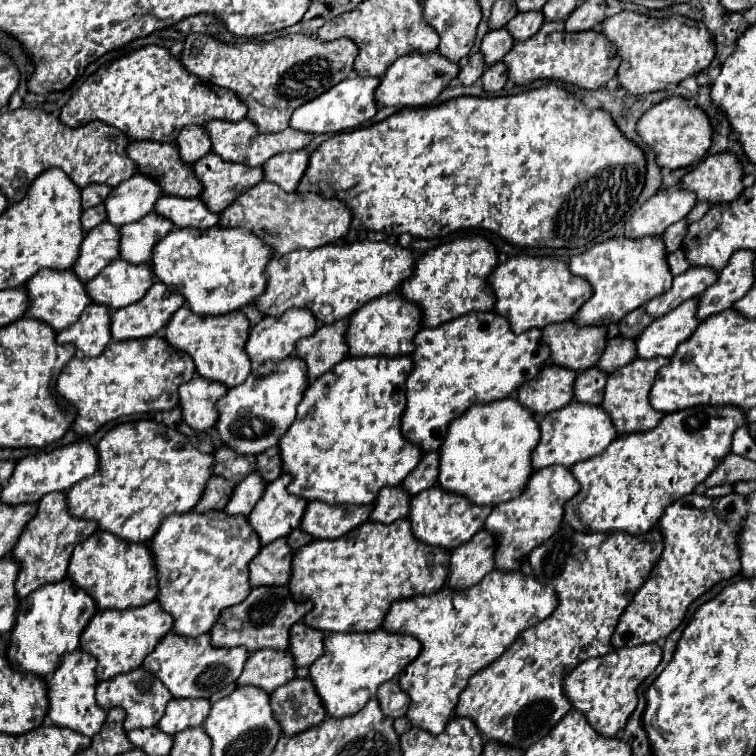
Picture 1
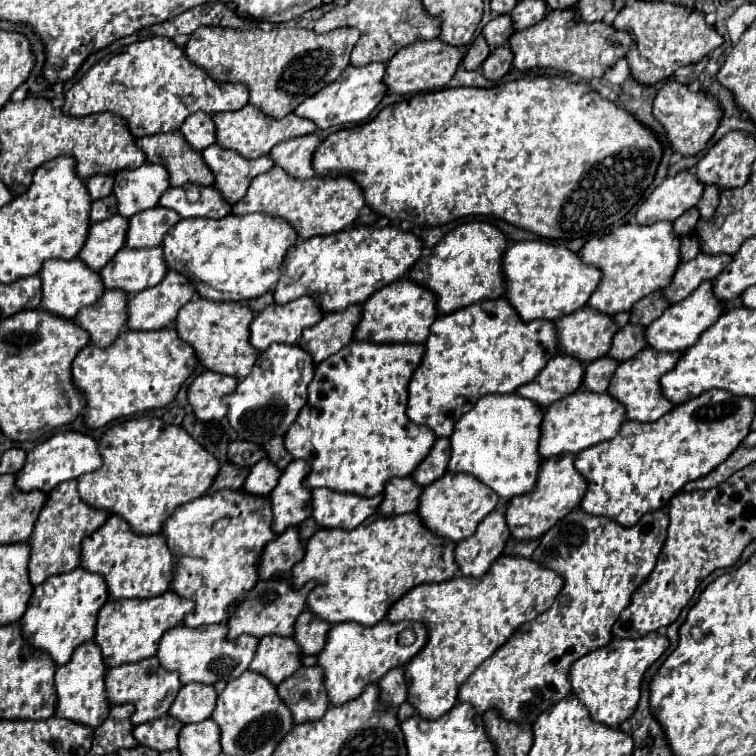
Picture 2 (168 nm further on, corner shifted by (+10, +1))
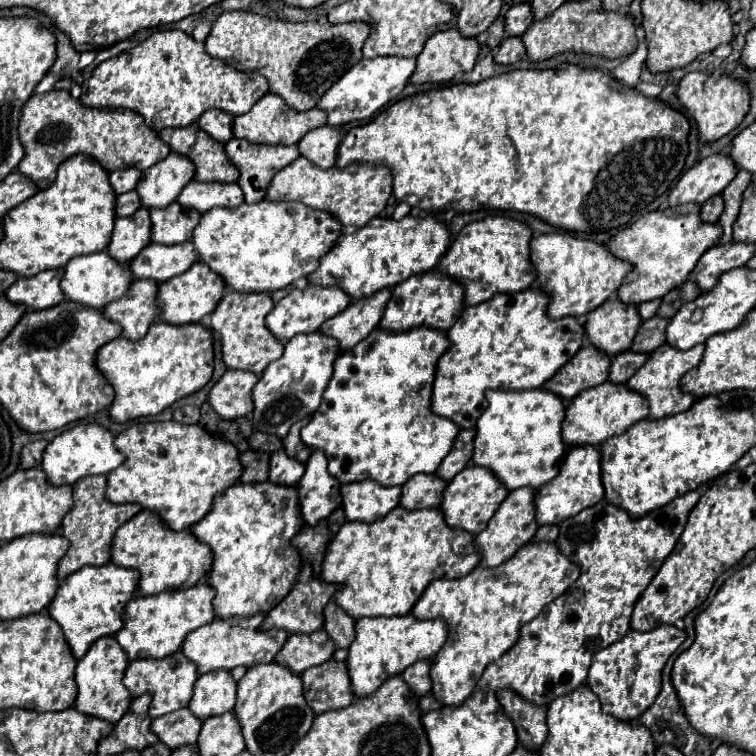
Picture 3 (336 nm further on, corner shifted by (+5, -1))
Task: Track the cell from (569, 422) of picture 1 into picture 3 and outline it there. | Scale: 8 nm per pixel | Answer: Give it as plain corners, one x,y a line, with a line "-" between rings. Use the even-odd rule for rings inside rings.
603,382
599,386
587,388
569,402
567,416
563,420
563,438
569,446
581,446
581,444
599,446
607,438
623,434
631,424
645,418
645,412
649,412
649,408
645,408
645,400
641,400
637,392
629,392
625,384

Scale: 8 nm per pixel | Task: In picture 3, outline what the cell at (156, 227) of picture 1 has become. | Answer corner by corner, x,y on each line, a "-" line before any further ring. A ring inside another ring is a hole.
171,202
167,208
153,208
151,240
159,244
181,244
193,236
193,228
199,224
201,214
193,208
185,208
179,202

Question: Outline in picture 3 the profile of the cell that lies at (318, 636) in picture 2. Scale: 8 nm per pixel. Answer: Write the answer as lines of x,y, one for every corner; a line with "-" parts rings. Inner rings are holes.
331,600
325,606
325,630
339,648
349,648
355,636
355,618

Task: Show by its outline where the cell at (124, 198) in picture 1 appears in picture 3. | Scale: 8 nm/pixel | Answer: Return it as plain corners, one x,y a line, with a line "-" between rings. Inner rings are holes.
171,152
165,160
145,172
137,186
137,194
145,208
165,208
179,196
183,186
193,180
193,176
193,160

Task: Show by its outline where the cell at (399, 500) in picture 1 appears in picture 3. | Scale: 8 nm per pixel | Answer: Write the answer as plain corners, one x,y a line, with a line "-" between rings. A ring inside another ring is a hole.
417,474
405,482
401,506
407,510
437,508
441,504
445,486
447,482
437,474

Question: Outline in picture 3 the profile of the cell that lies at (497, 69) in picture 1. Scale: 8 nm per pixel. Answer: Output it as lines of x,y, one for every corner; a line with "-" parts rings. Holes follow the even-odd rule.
509,36
501,42
501,46
497,48
495,52
495,62
497,64
515,64
523,58
525,54
525,48
523,48
523,42
519,36

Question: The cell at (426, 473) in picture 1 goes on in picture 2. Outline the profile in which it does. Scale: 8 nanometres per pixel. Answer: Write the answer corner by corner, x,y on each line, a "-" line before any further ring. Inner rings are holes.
438,438
428,456
424,458
424,462
420,462
420,466
412,472
412,478
416,480
418,486
424,488
426,484
432,484
434,480
444,476
446,464
448,464
448,438

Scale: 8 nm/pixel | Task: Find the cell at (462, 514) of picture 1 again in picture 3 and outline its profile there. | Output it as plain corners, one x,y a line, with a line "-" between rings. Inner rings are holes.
469,464
447,484
447,488
443,492
441,510
445,514
445,522
451,528
461,528
471,534
479,534
485,530
487,522
497,512
497,508
507,498
507,494
509,492
505,492
505,488
501,488
501,484
497,484
497,480
493,480
493,472
489,472
485,468
473,468
473,464

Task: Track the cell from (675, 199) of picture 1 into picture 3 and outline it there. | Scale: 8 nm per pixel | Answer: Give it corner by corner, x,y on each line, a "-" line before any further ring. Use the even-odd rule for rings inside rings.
713,154
699,160
689,172
681,176
673,192
669,194
669,204
689,204
699,202
703,204
711,196
723,192
727,184
735,178
737,166
729,154

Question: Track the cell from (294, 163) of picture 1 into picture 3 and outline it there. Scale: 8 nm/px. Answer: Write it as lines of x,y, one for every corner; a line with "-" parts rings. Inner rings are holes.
321,126
313,132
307,132
307,136
297,144
301,156
307,156
319,168
335,166
337,148
341,144
341,132
341,126

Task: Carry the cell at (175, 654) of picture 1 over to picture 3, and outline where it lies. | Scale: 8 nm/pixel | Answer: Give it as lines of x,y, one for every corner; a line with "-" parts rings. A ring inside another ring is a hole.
257,614
257,616
249,616
245,620
213,620
207,626
197,628
195,632
191,632
185,642
183,642
183,652
189,660
193,660
197,664
199,674
205,672
213,672
219,668
225,670
233,670
235,666
255,666
255,664
265,664
265,662
273,662
275,654
279,652
279,648
285,644
287,640
287,632
277,632
277,630
261,630
261,620
265,618
265,614

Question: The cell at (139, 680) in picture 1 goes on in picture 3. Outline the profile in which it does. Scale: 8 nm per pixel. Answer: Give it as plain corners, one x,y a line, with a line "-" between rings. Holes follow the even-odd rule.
179,650
167,658
161,658
161,660
153,660
153,658
133,660
125,672
123,684
133,694
133,698
137,698
141,694
151,694
153,700
149,706
149,716
159,718
163,714
175,712
189,704
191,694
193,694
193,684
197,682
197,678
199,678
197,666
193,662
189,662
187,656

